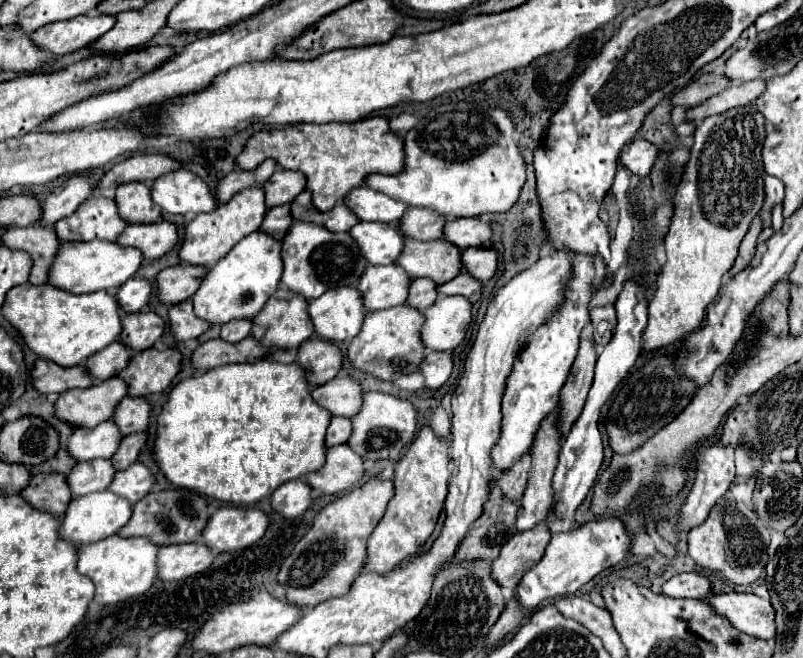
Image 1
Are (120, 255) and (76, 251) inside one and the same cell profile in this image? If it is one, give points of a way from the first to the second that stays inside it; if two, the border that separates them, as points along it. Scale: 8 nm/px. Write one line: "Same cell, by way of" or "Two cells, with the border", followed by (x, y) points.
Same cell, by way of (81, 260)

